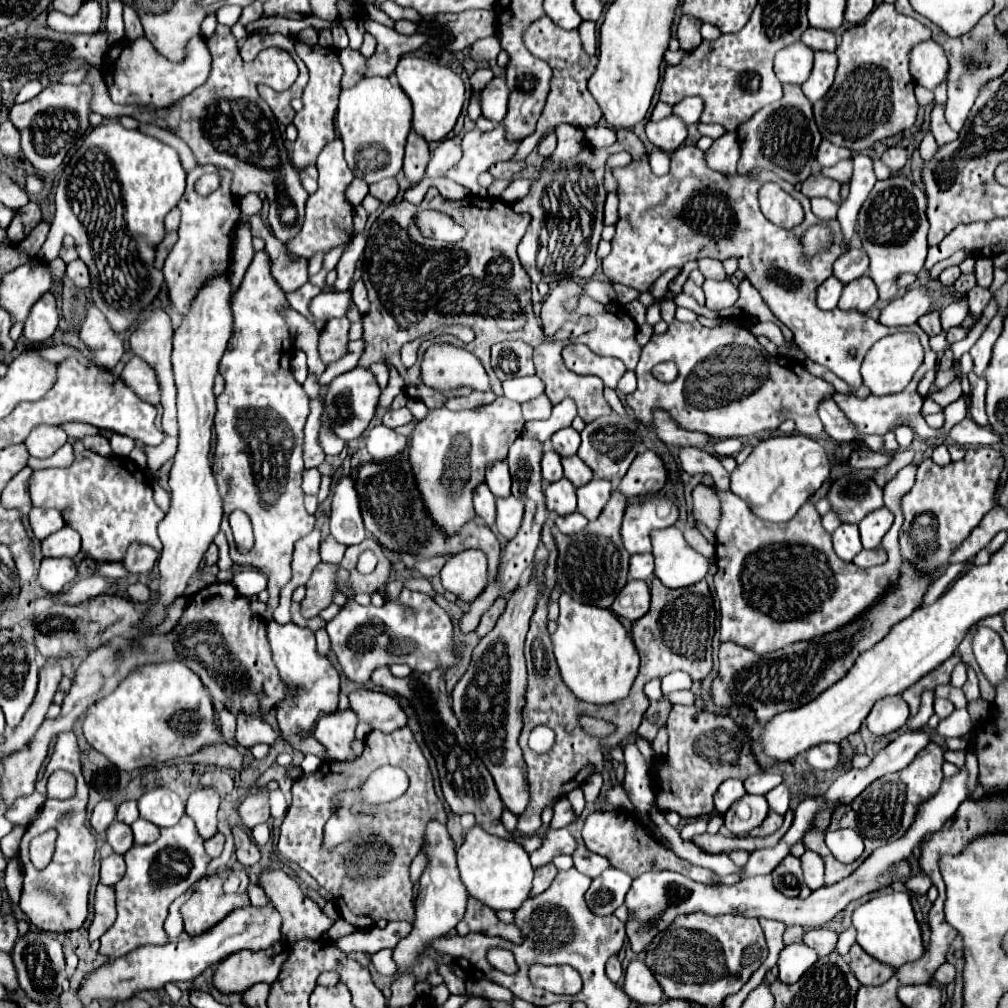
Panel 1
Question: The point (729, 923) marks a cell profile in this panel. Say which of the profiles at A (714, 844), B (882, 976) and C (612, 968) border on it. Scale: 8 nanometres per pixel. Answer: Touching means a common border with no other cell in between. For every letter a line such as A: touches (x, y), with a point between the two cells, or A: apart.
A: apart
B: apart
C: apart

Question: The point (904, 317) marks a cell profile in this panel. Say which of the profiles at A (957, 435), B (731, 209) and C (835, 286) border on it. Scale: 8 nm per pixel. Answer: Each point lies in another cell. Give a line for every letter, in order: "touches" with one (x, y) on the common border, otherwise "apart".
A: apart
B: touches (887, 325)
C: apart

